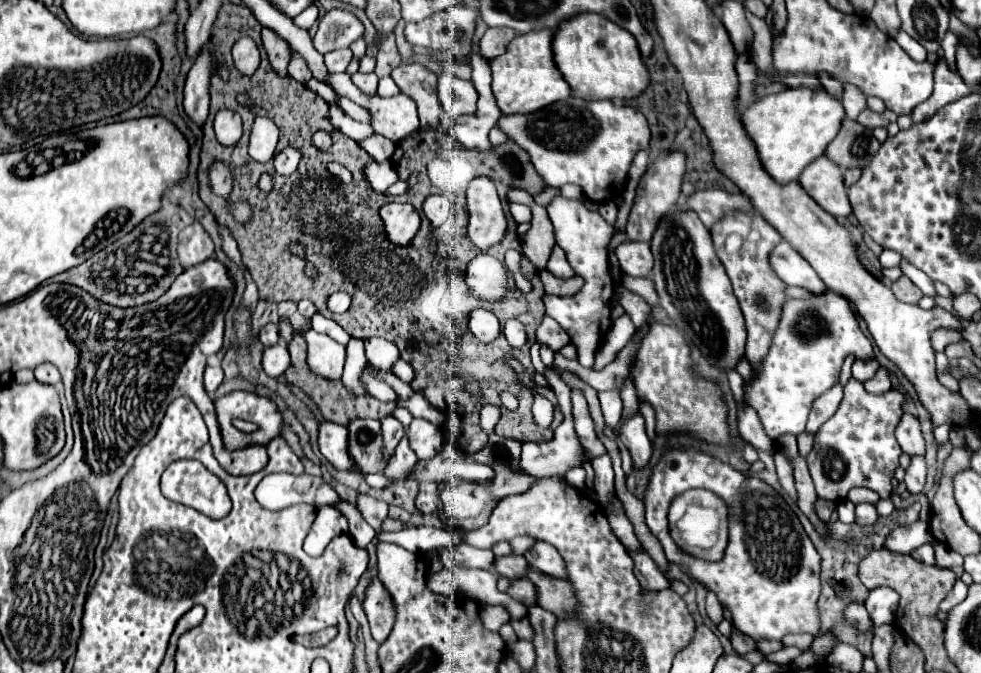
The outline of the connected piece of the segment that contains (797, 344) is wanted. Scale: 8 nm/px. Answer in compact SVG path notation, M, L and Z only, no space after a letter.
M828 290L812 300L786 302L762 374L754 374L750 386L744 386L746 402L754 406L772 440L784 432L796 436L804 432L814 400L838 382L842 362L850 354L854 360L874 360L872 342L858 328L858 320L844 296Z

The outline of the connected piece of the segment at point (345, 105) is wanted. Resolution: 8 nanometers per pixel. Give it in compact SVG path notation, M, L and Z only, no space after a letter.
M340 96L340 106L342 106L342 110L344 110L350 118L354 118L354 120L358 120L358 122L366 122L366 124L372 122L370 112L368 112L366 108L354 104L352 100L348 100L348 98L344 98L344 96Z

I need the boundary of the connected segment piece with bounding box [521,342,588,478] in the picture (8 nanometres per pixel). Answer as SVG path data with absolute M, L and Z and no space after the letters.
M534 342L530 347L530 356L533 366L538 373L544 374L548 384L552 386L556 398L558 398L558 406L562 410L564 422L554 430L554 438L550 442L525 442L522 443L521 458L522 470L526 470L528 474L534 474L536 478L546 478L546 476L554 476L554 474L566 474L570 468L574 466L582 466L586 462L586 448L580 444L576 430L574 430L574 418L572 418L572 400L570 400L570 388L558 378L558 374L550 372L550 369L542 363L540 357L540 344Z

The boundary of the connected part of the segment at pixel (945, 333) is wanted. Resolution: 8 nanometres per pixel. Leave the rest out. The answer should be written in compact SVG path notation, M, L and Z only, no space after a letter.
M936 330L934 338L932 338L936 352L944 352L948 344L958 344L962 340L964 340L964 336L960 332L950 332L950 330Z

